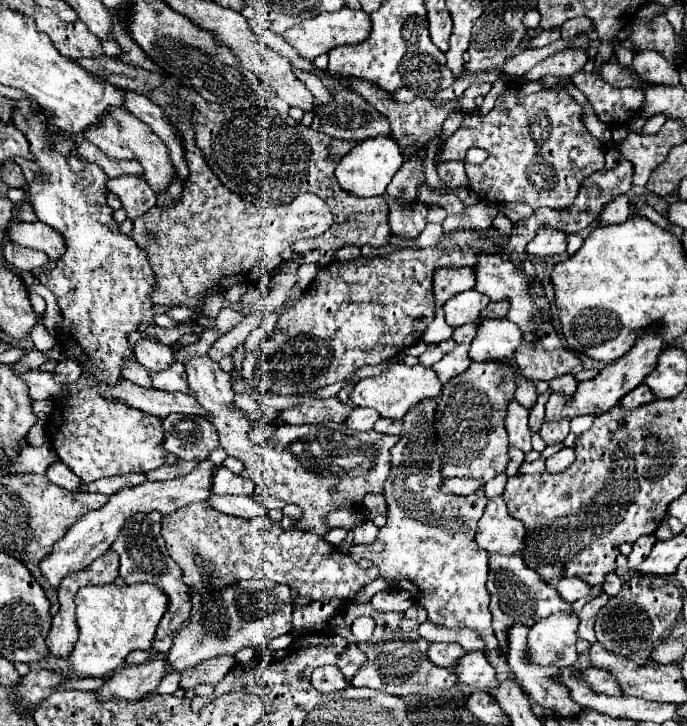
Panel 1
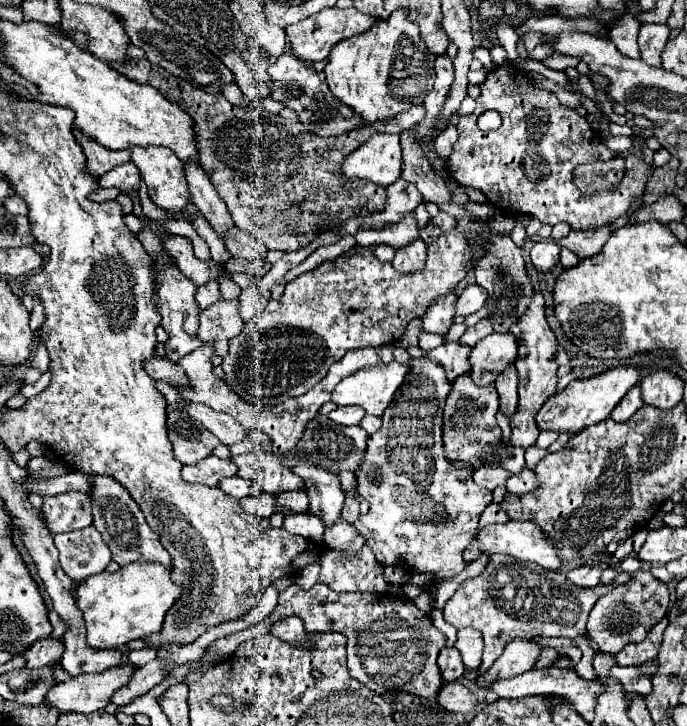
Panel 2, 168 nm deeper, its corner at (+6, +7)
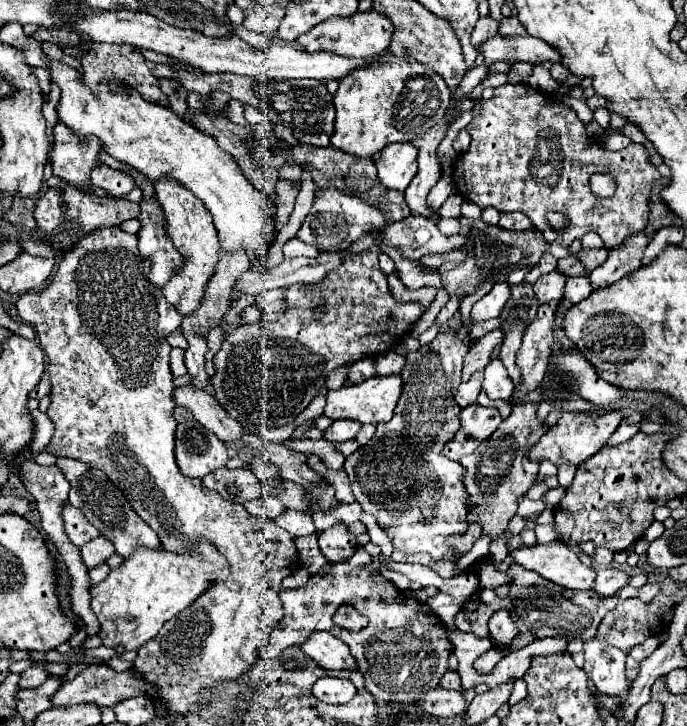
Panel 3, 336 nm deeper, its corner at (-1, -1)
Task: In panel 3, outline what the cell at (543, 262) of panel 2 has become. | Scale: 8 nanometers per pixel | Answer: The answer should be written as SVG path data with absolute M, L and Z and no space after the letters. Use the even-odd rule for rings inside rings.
M550 272L550 274L542 276L534 284L534 294L536 294L536 298L538 298L540 304L552 302L552 300L560 300L562 292L564 292L564 284L566 284L566 278L562 274Z

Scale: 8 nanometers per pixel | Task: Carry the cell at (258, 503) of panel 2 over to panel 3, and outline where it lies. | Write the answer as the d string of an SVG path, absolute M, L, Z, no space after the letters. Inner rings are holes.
M286 510L284 514L280 514L280 518L276 518L274 522L276 526L284 528L286 532L290 532L292 536L308 536L314 534L314 522L312 522L312 514L308 512L294 512L294 510Z

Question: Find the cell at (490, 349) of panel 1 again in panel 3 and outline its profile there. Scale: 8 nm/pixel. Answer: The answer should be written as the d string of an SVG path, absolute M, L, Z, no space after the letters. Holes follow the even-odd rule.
M492 360L486 370L484 370L484 384L482 388L486 390L488 398L496 400L508 400L514 394L512 380L508 378L508 372L504 370L504 364L500 360Z

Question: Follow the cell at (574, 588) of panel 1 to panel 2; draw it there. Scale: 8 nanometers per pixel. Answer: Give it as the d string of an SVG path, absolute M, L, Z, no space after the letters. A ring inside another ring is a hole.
M587 564L587 566L579 566L579 568L569 570L565 576L567 576L567 580L571 584L577 584L577 586L595 586L595 584L599 584L601 568L593 566L593 564Z

